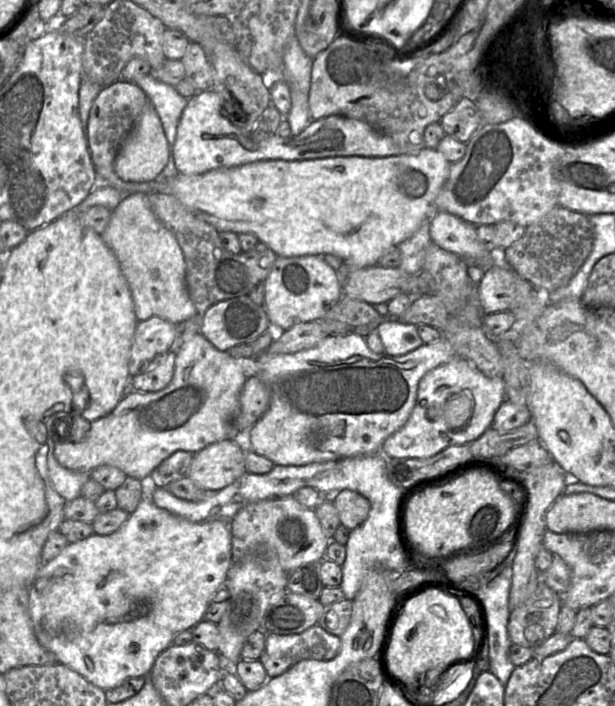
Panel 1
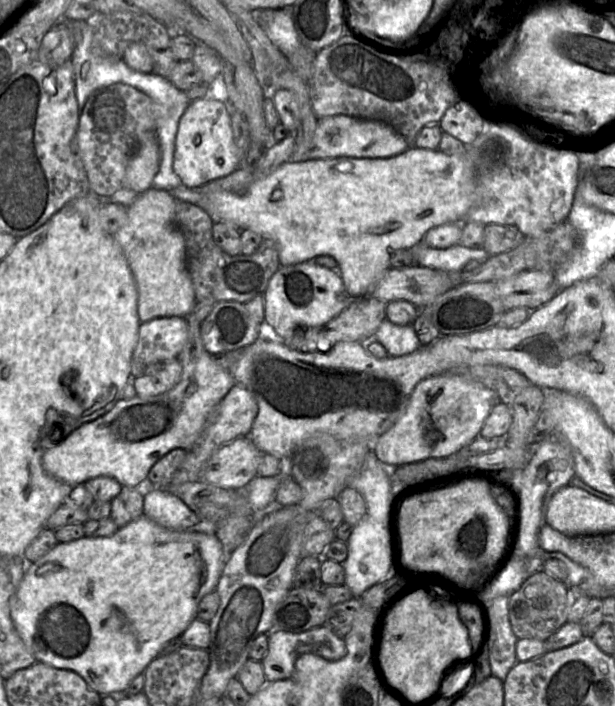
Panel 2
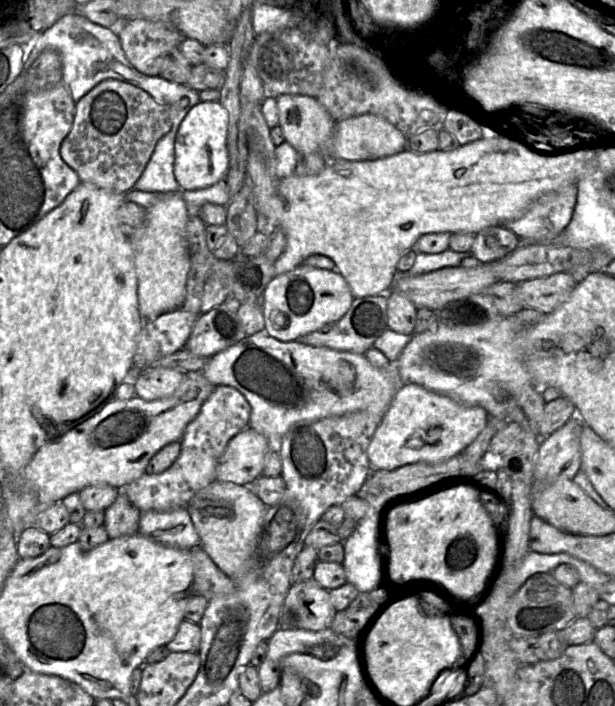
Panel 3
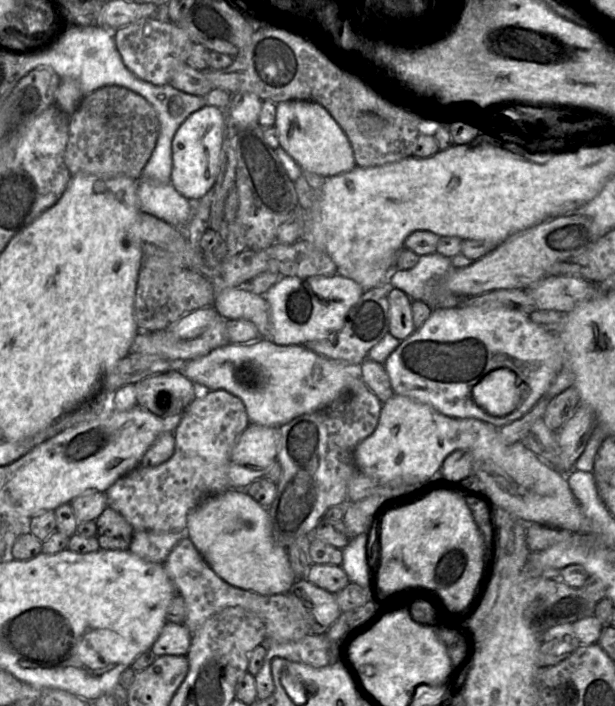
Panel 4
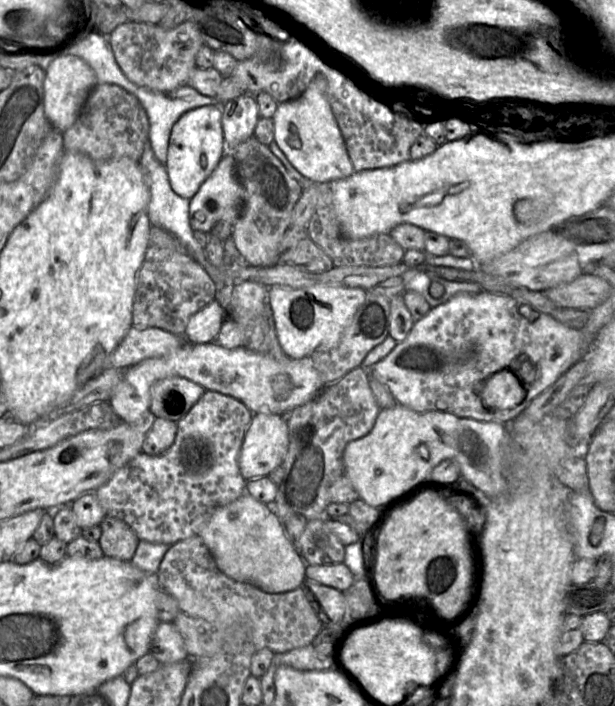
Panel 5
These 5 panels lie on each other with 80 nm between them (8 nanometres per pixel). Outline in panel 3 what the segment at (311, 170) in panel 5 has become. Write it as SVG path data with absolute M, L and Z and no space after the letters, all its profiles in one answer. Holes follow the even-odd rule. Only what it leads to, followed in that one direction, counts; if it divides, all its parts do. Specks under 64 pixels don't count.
M283 94L276 98L284 139L298 153L325 152L335 120L317 99Z

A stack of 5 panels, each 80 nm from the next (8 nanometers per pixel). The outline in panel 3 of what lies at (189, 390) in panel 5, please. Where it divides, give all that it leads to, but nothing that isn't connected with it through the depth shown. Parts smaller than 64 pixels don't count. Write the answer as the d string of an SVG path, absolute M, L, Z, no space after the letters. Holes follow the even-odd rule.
M145 368L134 378L136 397L154 401L171 396L180 386L184 373L171 368Z

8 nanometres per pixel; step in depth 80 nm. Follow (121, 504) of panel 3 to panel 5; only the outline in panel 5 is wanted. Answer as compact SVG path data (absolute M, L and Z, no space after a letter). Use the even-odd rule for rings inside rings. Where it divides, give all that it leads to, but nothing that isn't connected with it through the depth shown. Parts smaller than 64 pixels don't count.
M105 516L100 526L99 544L104 556L131 561L139 544L134 530L121 519L111 516Z

